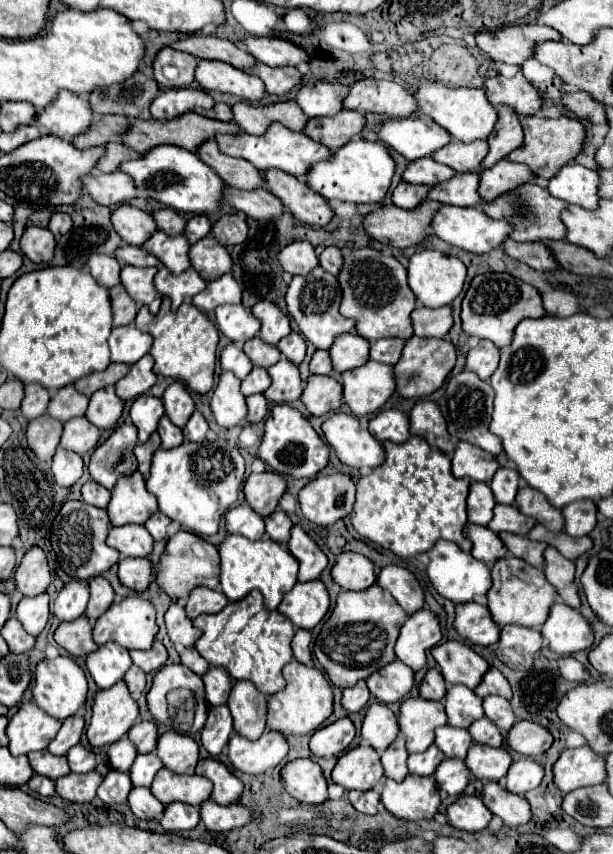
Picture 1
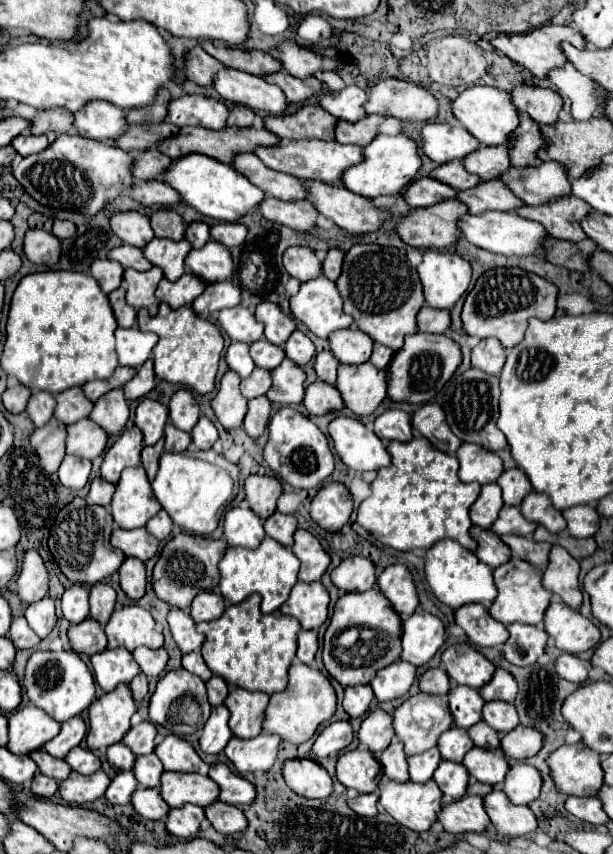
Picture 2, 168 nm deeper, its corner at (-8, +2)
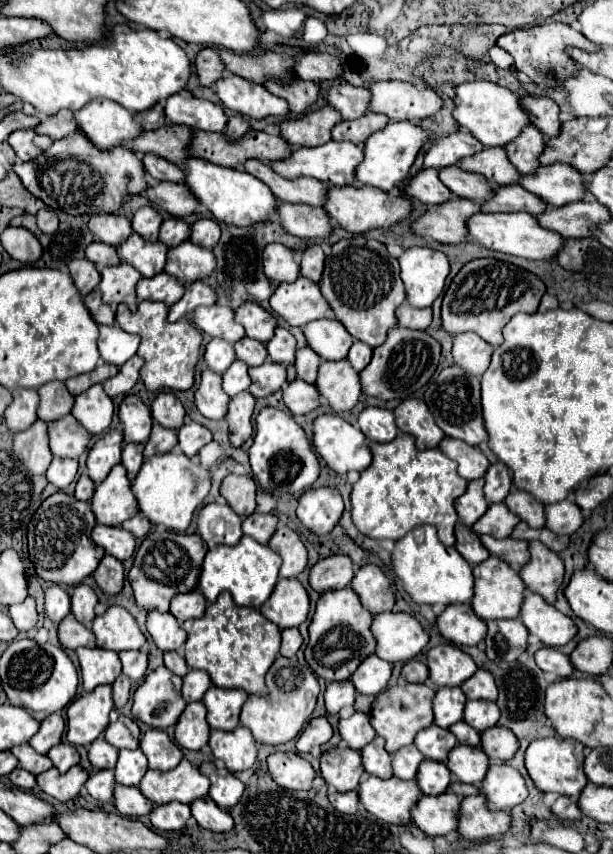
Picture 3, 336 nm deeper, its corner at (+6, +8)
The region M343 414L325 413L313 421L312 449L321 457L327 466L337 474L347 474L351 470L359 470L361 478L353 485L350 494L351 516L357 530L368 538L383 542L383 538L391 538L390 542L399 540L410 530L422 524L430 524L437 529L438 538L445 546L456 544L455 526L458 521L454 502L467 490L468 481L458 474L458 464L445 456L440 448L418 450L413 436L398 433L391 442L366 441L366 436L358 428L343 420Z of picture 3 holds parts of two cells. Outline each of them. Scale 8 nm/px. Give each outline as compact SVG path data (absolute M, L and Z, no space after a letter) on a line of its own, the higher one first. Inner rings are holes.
M325 413L319 415L313 421L312 449L318 457L321 457L327 466L337 474L347 474L351 470L366 470L372 462L372 454L369 451L366 436L358 428L357 424L353 426L343 420L343 414Z
M398 433L391 442L384 444L368 441L372 454L372 462L366 470L361 471L361 478L353 485L350 494L351 516L357 530L368 538L383 542L383 538L391 538L390 542L399 540L410 530L422 524L430 524L437 529L438 538L445 546L456 544L455 526L458 521L454 502L467 490L468 481L458 474L458 464L445 456L440 448L418 450L413 436Z

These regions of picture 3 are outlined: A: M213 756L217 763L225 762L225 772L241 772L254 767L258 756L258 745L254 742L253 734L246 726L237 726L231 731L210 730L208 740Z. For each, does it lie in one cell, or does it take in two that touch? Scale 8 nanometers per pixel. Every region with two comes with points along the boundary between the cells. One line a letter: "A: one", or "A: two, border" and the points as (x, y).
A: one

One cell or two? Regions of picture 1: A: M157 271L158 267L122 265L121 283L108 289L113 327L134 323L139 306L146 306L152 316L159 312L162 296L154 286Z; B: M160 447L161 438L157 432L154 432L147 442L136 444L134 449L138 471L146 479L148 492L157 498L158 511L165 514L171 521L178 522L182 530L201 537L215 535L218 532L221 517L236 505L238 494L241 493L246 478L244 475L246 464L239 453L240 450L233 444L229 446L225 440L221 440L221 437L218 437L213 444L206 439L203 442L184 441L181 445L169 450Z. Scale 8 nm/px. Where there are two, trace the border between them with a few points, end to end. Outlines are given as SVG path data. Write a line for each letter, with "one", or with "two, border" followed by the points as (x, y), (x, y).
A: two, border (119, 283), (127, 294), (138, 306)
B: two, border (159, 446), (152, 454), (147, 479)

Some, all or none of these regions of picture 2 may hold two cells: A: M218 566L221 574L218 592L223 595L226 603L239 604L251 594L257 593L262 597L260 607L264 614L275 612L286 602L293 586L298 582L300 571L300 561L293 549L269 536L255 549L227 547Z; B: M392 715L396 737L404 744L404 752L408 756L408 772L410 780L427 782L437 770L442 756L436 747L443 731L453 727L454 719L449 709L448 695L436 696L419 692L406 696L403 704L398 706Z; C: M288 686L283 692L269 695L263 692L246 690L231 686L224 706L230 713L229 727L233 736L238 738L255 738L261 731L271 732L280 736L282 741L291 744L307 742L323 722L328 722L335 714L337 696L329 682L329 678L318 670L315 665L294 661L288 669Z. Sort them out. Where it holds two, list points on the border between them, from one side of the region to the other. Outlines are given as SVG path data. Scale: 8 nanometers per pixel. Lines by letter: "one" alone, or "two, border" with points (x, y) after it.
A: one
B: two, border (435, 747), (421, 753), (408, 757)
C: two, border (270, 695), (264, 709), (263, 730)

